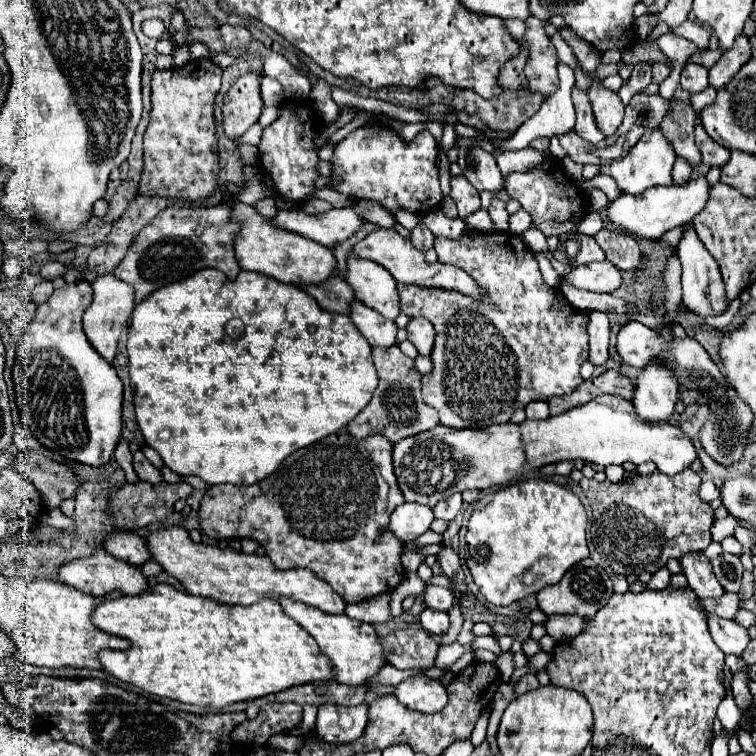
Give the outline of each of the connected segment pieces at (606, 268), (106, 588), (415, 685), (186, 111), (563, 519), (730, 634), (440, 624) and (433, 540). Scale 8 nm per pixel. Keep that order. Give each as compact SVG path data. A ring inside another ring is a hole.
M609 261L573 267L567 273L563 273L561 279L577 289L597 293L613 293L621 285L621 273Z
M103 549L93 551L93 555L89 555L89 557L73 559L69 563L61 565L57 569L57 577L59 577L61 583L65 583L65 585L69 585L69 587L73 587L81 593L93 595L95 599L101 599L101 597L105 597L107 593L111 593L115 589L121 589L125 595L137 595L137 593L145 591L145 587L147 587L147 577L143 577L139 567L135 567L131 563L125 563L121 559L115 559L113 555L109 555Z
M411 675L395 685L395 697L407 709L421 713L437 713L447 705L447 689L443 683L425 675Z
M193 59L183 67L171 67L155 71L151 79L151 119L143 135L143 175L139 181L139 193L149 197L167 197L181 201L203 201L213 195L219 179L213 99L221 87L221 67L211 59Z
M527 479L517 481L497 493L489 493L475 503L473 515L467 529L467 567L473 575L475 585L481 595L493 605L511 605L531 593L541 591L547 585L557 583L565 571L589 557L587 539L585 539L587 515L579 497L550 479Z
M707 615L709 631L713 635L713 641L719 645L723 653L741 655L749 643L749 633L745 627L735 623L733 619L721 619L717 615Z
M425 609L419 617L421 625L425 631L433 633L433 635L443 635L447 633L451 621L449 621L449 613L447 611L435 611L435 609Z
M428 530L426 533L414 540L414 543L418 547L430 545L430 544L439 544L443 542L443 536L440 533L435 533L432 530Z

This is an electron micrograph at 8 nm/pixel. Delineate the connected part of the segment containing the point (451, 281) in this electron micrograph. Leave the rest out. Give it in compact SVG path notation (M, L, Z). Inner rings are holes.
M383 227L375 229L373 233L369 233L363 241L359 241L353 247L353 253L357 257L371 259L371 261L383 265L395 277L397 283L409 283L409 285L419 285L419 287L441 287L447 291L461 291L465 295L473 295L473 299L485 299L485 291L481 287L477 287L477 283L465 271L461 271L453 265L441 263L441 261L427 263L425 253L415 249L411 245L411 241L401 237L395 229L383 229Z

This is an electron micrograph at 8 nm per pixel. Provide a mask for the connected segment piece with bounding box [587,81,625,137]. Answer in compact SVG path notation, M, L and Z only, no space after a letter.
M595 81L589 87L587 95L591 99L593 115L595 115L595 123L597 123L599 131L605 137L611 137L617 131L617 127L621 125L621 121L623 121L625 105L621 103L621 99L613 91L601 87L599 81Z

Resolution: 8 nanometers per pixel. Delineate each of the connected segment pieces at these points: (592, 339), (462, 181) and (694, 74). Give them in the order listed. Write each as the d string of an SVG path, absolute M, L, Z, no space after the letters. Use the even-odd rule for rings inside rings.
M591 311L589 315L589 361L603 365L609 357L609 317L603 311Z
M463 175L451 177L451 199L457 205L461 219L465 219L469 213L481 209L479 193L473 189L473 185Z
M687 63L681 71L681 87L689 93L701 93L709 87L707 69L697 63Z

